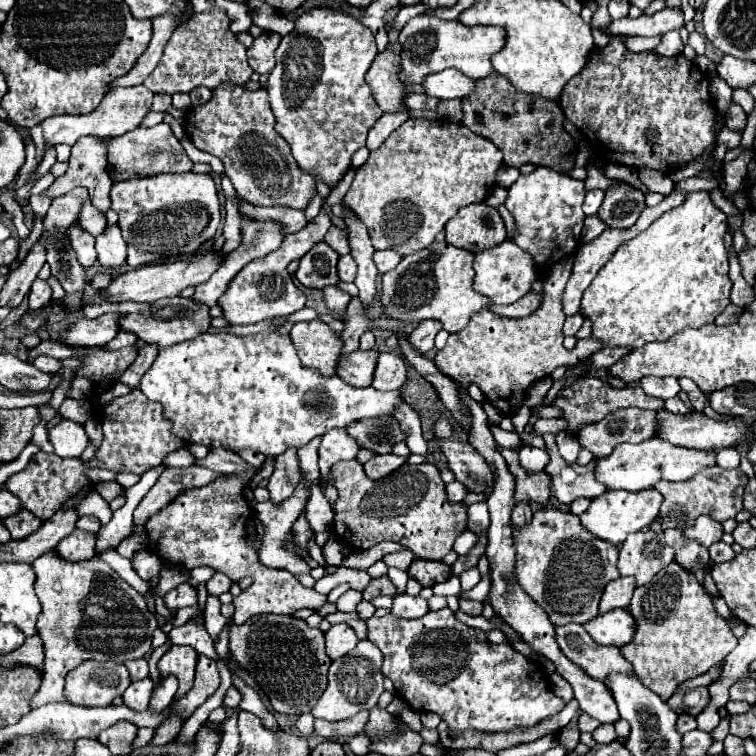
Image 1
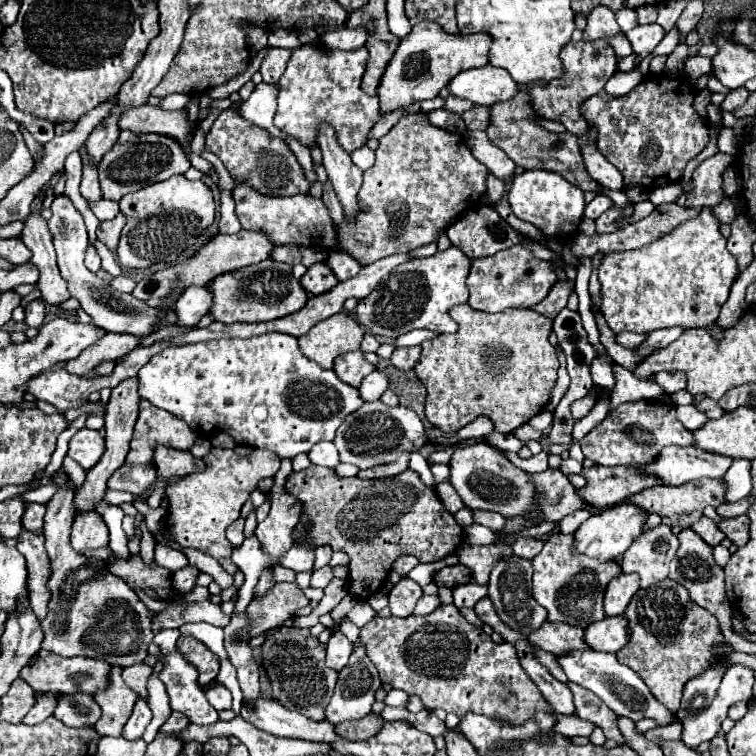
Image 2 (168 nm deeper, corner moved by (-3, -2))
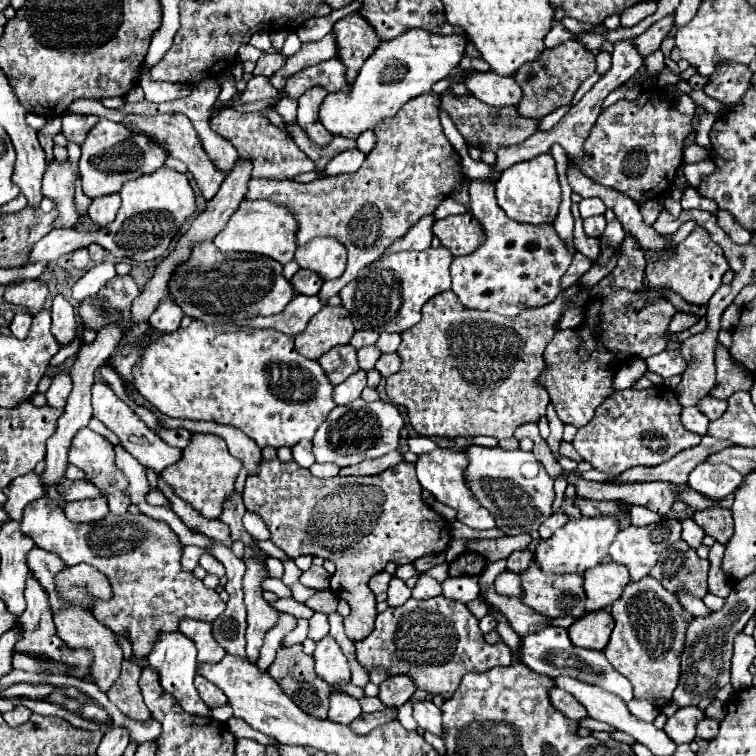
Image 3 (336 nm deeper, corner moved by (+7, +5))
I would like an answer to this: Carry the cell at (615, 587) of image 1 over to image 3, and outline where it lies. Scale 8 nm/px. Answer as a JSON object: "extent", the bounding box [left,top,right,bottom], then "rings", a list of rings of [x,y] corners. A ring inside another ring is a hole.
{"extent":[584,562,630,610],"rings":[[[602,562],[584,572],[586,610],[600,610],[620,598],[624,586],[630,582],[628,568],[616,562]]]}

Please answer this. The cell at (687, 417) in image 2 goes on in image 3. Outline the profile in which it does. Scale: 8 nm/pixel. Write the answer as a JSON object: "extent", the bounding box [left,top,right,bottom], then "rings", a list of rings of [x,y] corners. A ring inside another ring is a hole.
{"extent":[680,406,710,436],"rings":[[[696,406],[682,408],[680,418],[682,418],[682,424],[684,424],[686,430],[696,432],[696,434],[700,434],[700,436],[706,434],[706,430],[708,430],[708,422],[710,422],[710,420],[708,420]]]}

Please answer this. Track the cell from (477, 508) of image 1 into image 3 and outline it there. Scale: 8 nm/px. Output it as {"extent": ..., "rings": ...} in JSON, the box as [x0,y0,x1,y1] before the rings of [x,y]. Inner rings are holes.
{"extent":[416,448,496,530],"rings":[[[436,448],[428,454],[422,454],[416,462],[416,470],[418,470],[418,482],[422,484],[424,490],[428,490],[436,500],[440,500],[442,504],[454,508],[458,512],[458,520],[464,522],[470,528],[476,530],[486,530],[486,528],[494,528],[496,520],[494,516],[482,508],[482,504],[474,498],[474,494],[470,492],[470,488],[464,482],[464,470],[468,466],[468,460],[464,456],[464,452],[452,452],[452,450],[444,450],[444,448]]]}

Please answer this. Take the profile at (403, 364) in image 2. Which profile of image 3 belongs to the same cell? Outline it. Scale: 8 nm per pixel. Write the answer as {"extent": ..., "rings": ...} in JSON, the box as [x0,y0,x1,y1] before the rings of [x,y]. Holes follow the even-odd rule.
{"extent":[376,352,400,376],"rings":[[[392,352],[392,354],[382,354],[380,360],[376,362],[376,370],[378,370],[382,376],[390,376],[390,374],[394,374],[398,368],[400,368],[400,356],[398,356],[396,352]]]}

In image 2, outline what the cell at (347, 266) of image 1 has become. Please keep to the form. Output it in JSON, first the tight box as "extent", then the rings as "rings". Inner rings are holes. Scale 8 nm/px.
{"extent":[326,251,360,281],"rings":[[[332,251],[326,259],[326,265],[334,271],[334,275],[340,281],[346,281],[346,279],[358,275],[358,271],[360,271],[360,263],[354,257],[350,257],[346,253],[340,253],[340,251]]]}

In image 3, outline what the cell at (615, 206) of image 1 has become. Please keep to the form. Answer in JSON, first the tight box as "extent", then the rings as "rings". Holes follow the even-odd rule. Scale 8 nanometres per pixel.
{"extent":[584,216,606,238],"rings":[[[592,216],[592,218],[584,220],[584,232],[588,236],[598,238],[598,236],[602,236],[604,228],[606,228],[606,218],[604,216]]]}

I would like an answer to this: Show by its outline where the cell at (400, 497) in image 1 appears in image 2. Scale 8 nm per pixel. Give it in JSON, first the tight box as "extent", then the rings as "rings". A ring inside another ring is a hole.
{"extent":[284,465,462,601],"rings":[[[310,465],[306,471],[300,471],[300,473],[292,471],[288,475],[284,487],[286,487],[286,493],[294,495],[302,503],[300,521],[296,523],[296,527],[292,531],[294,543],[308,545],[312,549],[330,545],[332,551],[346,553],[350,559],[348,593],[362,601],[382,589],[382,585],[388,579],[392,563],[400,555],[414,555],[420,563],[432,563],[432,561],[440,561],[446,555],[454,553],[462,543],[462,527],[454,521],[454,515],[444,509],[436,491],[426,487],[420,481],[418,473],[412,469],[408,469],[396,477],[390,477],[390,479],[366,481],[366,479],[358,479],[358,477],[342,479],[332,469]]]}

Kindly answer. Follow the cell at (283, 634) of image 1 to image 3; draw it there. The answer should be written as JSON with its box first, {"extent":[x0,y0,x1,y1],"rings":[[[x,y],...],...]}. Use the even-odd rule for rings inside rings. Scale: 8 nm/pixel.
{"extent":[268,646,330,718],"rings":[[[302,646],[278,648],[276,660],[268,674],[280,684],[284,694],[304,712],[326,718],[330,684],[324,684],[312,668],[312,656],[302,652]]]}

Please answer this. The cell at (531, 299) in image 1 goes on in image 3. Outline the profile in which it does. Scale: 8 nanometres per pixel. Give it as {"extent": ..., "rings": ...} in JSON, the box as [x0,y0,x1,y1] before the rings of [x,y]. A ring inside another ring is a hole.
{"extent":[562,252,592,290],"rings":[[[576,252],[576,258],[572,260],[572,264],[570,264],[570,268],[568,268],[568,272],[564,274],[564,280],[562,280],[562,290],[566,290],[566,288],[570,288],[588,268],[592,266],[592,260],[588,260],[586,256],[580,256],[580,252]]]}

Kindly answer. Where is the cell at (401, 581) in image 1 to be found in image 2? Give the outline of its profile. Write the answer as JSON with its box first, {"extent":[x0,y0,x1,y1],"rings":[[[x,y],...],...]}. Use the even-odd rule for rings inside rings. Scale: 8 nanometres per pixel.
{"extent":[388,577,422,617],"rings":[[[404,577],[400,583],[396,583],[388,595],[390,599],[390,609],[392,609],[392,615],[398,615],[398,617],[408,617],[412,615],[414,607],[416,607],[416,601],[422,597],[422,589],[418,583],[414,583],[412,579]]]}

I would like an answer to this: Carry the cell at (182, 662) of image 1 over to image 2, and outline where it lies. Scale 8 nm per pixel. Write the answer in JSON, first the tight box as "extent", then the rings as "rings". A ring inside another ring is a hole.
{"extent":[178,635,220,685],"rings":[[[182,635],[178,639],[178,649],[198,669],[200,685],[208,685],[218,675],[218,667],[220,667],[218,657],[204,643],[194,639],[192,635]]]}

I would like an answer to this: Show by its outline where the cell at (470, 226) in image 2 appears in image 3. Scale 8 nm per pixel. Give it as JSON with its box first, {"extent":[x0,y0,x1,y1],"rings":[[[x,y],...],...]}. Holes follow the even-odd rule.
{"extent":[432,212,484,256],"rings":[[[470,212],[434,222],[432,232],[440,238],[442,246],[446,246],[454,256],[472,254],[484,242],[480,222]]]}

